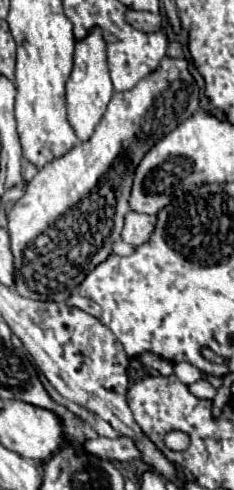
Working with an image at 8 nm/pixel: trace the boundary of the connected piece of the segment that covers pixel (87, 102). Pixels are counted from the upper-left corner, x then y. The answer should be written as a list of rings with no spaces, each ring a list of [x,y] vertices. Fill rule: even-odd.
[[[93,27],[81,41],[75,43],[73,53],[73,71],[67,79],[67,115],[69,123],[75,131],[75,135],[81,141],[87,141],[95,129],[95,125],[101,121],[107,103],[113,97],[113,85],[109,79],[109,67],[107,67],[107,53],[105,53],[105,41],[99,27]]]

